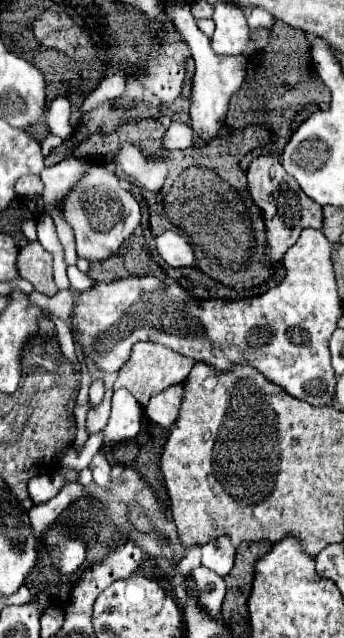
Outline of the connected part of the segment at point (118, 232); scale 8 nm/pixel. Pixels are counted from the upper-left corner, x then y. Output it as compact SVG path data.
M90 167L86 179L78 183L66 195L64 215L70 221L76 235L76 251L80 259L88 263L102 263L108 257L116 255L126 239L140 225L140 205L134 195L120 187L116 175L108 173L104 167Z

